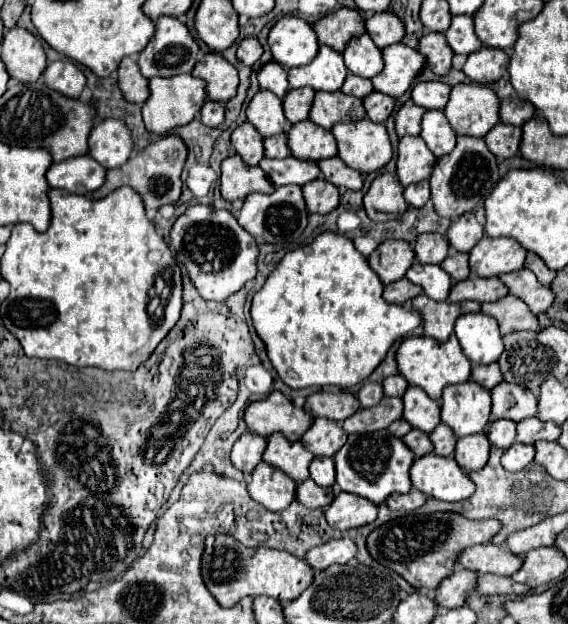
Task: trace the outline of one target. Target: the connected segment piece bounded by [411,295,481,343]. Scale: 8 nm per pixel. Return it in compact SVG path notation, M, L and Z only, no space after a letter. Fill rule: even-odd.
M417 295L411 301L411 305L423 317L425 335L435 341L441 341L441 343L445 343L449 339L449 335L453 333L457 317L461 317L465 313L481 311L481 305L477 301L463 301L463 303L441 301L441 303L437 303L437 301L427 299L427 295Z

